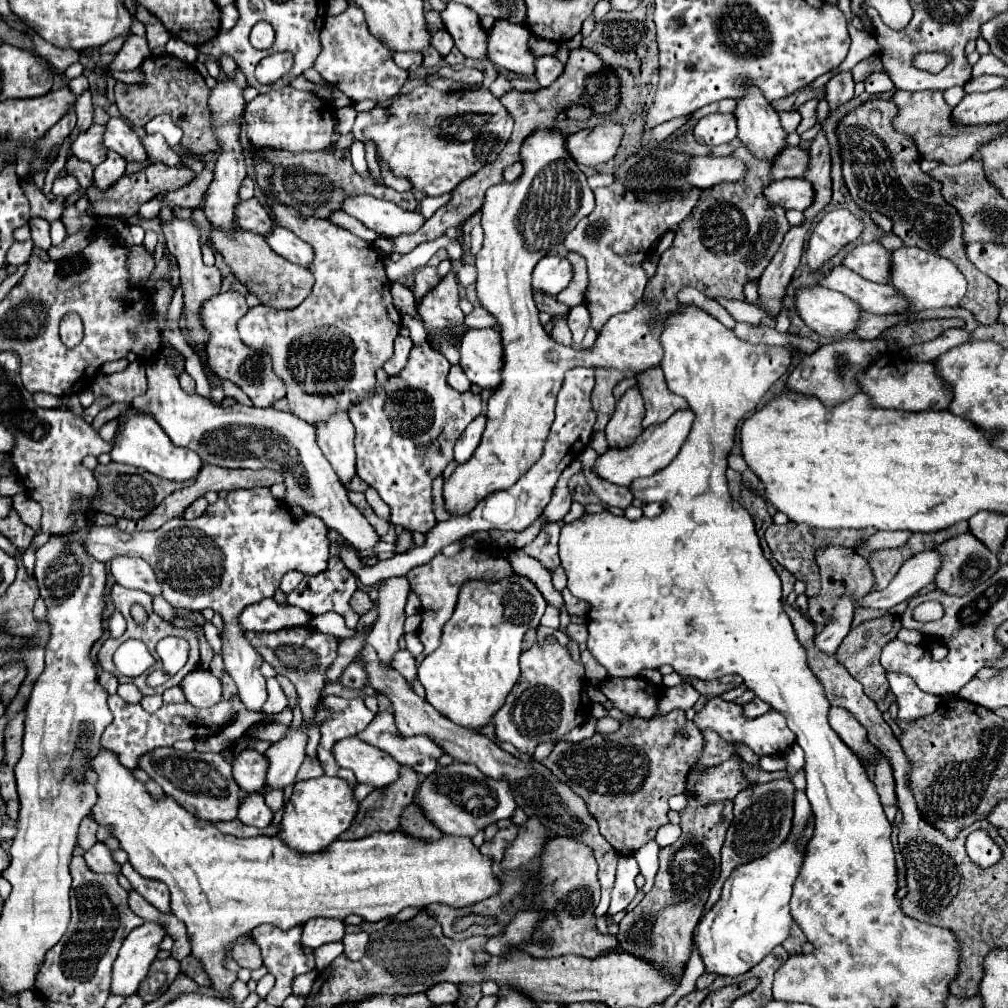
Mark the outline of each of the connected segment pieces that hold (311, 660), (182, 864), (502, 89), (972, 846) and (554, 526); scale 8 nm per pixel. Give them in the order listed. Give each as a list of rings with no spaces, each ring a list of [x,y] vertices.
[[[310,626],[286,628],[276,632],[246,632],[246,640],[254,646],[254,650],[268,662],[272,668],[286,676],[298,690],[300,708],[304,716],[312,716],[312,704],[320,698],[320,690],[326,684],[326,672],[338,656],[340,638],[332,634],[324,634]]]
[[[102,750],[100,756],[92,760],[92,768],[98,772],[98,802],[92,808],[94,820],[98,824],[114,826],[114,836],[120,840],[122,850],[128,852],[132,866],[144,878],[168,884],[172,914],[188,928],[190,956],[202,962],[210,978],[210,988],[230,1004],[236,1004],[230,996],[236,974],[224,966],[228,956],[226,946],[238,936],[250,934],[260,924],[268,922],[282,930],[290,930],[316,916],[344,920],[350,914],[358,914],[368,922],[378,922],[396,916],[408,906],[426,908],[428,904],[440,902],[452,908],[466,908],[494,896],[502,888],[502,882],[492,874],[492,858],[484,856],[468,836],[444,834],[438,840],[420,840],[400,830],[374,832],[360,840],[334,840],[324,852],[300,854],[292,852],[292,848],[284,848],[276,838],[236,838],[222,834],[210,822],[198,820],[188,810],[180,808],[172,798],[152,800],[144,784],[134,780],[132,772],[116,760],[114,752]]]
[[[499,74],[500,77],[490,85],[489,89],[497,98],[501,98],[506,92],[512,89],[510,82],[504,77],[503,74]]]
[[[976,830],[968,836],[966,850],[968,850],[968,856],[972,858],[972,862],[976,862],[982,868],[996,864],[996,860],[1000,860],[1000,856],[1002,856],[1000,848],[994,844],[994,840],[984,830]]]
[[[544,522],[538,536],[520,550],[526,552],[528,556],[536,558],[546,570],[552,572],[560,566],[560,560],[558,560],[558,534],[560,534],[558,522]]]

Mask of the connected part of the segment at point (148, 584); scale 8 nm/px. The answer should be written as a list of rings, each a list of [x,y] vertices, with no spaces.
[[[128,554],[114,556],[110,560],[110,572],[114,580],[124,588],[138,588],[148,592],[150,596],[160,594],[160,584],[154,576],[154,570],[146,560],[138,556],[128,556]]]

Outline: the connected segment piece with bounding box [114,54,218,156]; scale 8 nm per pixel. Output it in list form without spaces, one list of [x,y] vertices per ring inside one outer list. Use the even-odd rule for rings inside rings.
[[[158,54],[156,58],[154,56],[148,56],[142,64],[140,64],[140,70],[144,72],[144,82],[140,84],[124,84],[124,82],[116,82],[116,88],[114,88],[114,96],[116,96],[116,106],[122,114],[124,120],[128,120],[132,126],[136,128],[142,128],[148,120],[152,120],[152,116],[156,114],[170,114],[174,124],[182,128],[184,136],[182,136],[182,148],[186,148],[190,154],[196,154],[196,156],[202,156],[202,154],[208,154],[208,152],[214,152],[218,150],[218,140],[214,136],[214,126],[212,126],[212,114],[210,114],[210,108],[208,108],[208,96],[210,96],[210,88],[206,86],[204,78],[200,76],[200,72],[170,56],[170,54]]]

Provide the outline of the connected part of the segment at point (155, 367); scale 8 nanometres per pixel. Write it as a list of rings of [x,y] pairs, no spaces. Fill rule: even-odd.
[[[158,352],[146,366],[148,390],[132,400],[136,410],[148,412],[172,438],[176,446],[194,448],[194,452],[216,466],[222,468],[270,468],[284,476],[288,488],[288,498],[284,504],[300,506],[304,514],[318,516],[328,528],[336,530],[344,540],[348,540],[358,552],[374,550],[380,542],[376,530],[360,514],[360,510],[348,500],[348,490],[336,480],[332,466],[324,460],[324,454],[316,442],[316,430],[308,422],[292,416],[290,412],[280,412],[276,408],[256,408],[234,404],[222,408],[208,398],[186,394],[176,376],[176,368]],[[292,468],[294,468],[294,500],[292,500]]]

